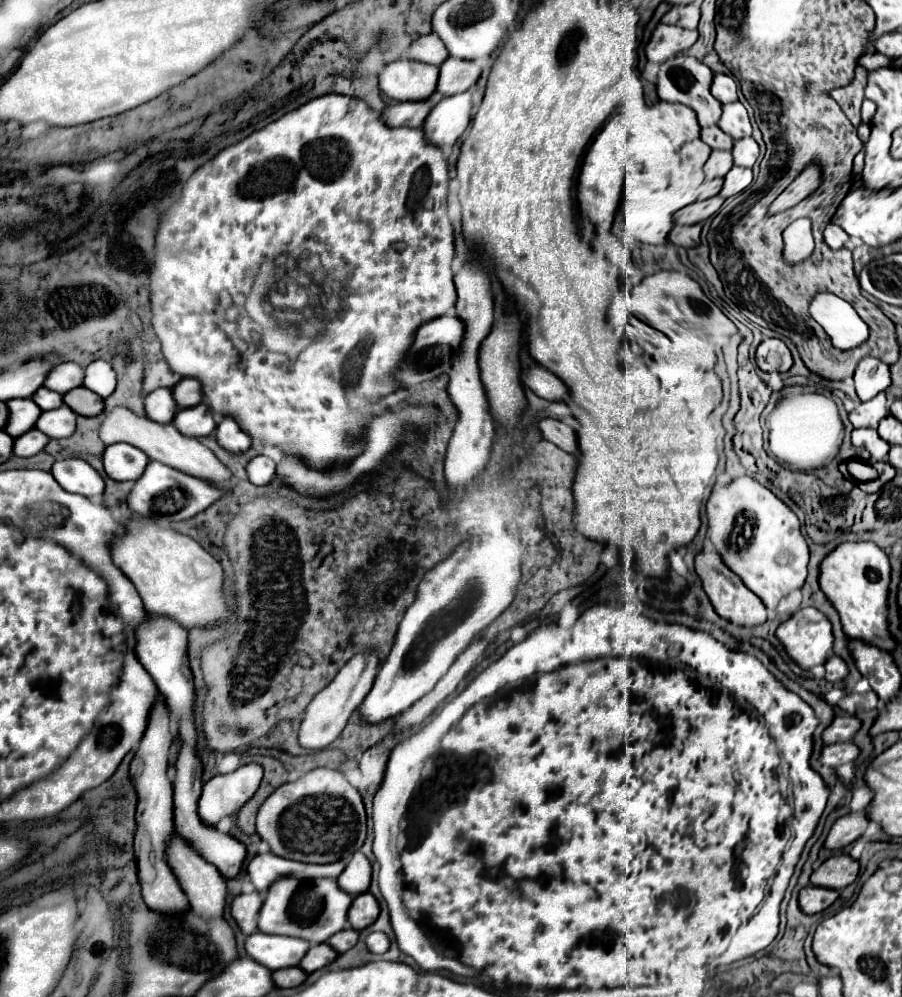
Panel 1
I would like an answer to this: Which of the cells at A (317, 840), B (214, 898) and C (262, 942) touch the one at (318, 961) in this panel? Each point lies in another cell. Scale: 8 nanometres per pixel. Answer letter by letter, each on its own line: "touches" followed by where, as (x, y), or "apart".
A: apart
B: apart
C: touches (303, 955)

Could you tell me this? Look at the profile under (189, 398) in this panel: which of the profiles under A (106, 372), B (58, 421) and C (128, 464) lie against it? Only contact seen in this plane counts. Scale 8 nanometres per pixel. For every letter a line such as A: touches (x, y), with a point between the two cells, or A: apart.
A: apart
B: apart
C: apart

